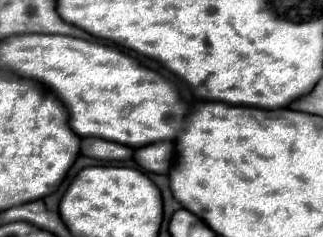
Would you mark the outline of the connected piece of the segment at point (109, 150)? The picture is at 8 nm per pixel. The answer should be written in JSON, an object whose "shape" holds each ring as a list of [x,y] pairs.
{"shape":[[[83,137],[81,155],[101,159],[101,161],[125,161],[125,159],[131,159],[133,149],[129,149],[127,145],[117,145],[113,141],[105,141],[97,137]]]}

